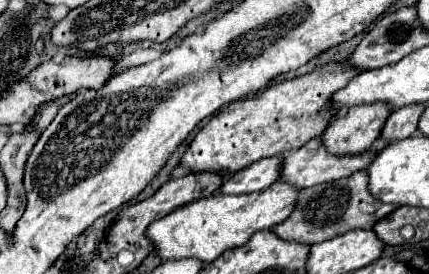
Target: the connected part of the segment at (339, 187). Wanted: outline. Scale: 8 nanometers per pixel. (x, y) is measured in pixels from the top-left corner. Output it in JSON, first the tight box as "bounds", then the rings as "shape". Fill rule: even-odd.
{"bounds":[273,171,399,245],"shape":[[[359,171],[339,181],[303,189],[295,211],[289,215],[289,219],[279,223],[273,231],[285,241],[299,241],[299,243],[315,245],[315,243],[333,239],[337,235],[343,235],[351,229],[371,229],[381,217],[387,217],[399,205],[385,205],[377,201],[369,193],[367,185],[369,185],[369,175],[365,171]]]}

